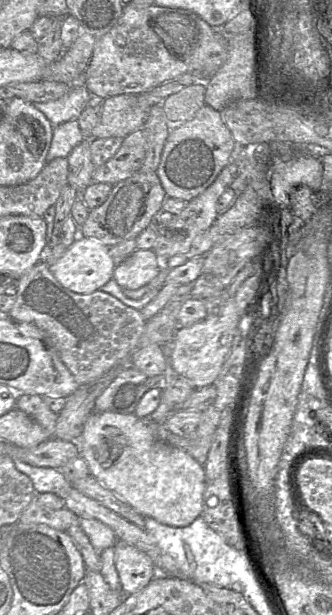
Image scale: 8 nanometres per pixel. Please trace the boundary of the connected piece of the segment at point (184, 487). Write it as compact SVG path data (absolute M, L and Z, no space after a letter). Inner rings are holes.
M92 412L78 445L90 474L144 517L186 527L200 516L205 491L205 471L186 451L158 440L145 419L133 414Z

